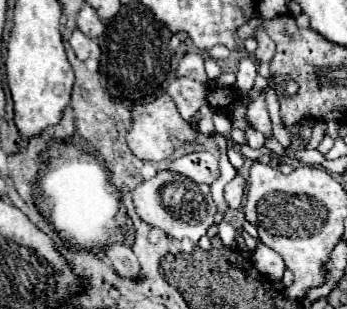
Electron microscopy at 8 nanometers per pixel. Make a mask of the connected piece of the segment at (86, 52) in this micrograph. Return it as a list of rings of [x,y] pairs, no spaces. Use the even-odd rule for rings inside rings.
[[[75,29],[73,35],[69,37],[69,45],[71,45],[71,49],[75,51],[77,59],[81,59],[81,61],[91,59],[91,57],[97,59],[97,57],[101,55],[97,41],[91,39],[91,37],[87,37],[87,35],[83,35],[79,29]]]

